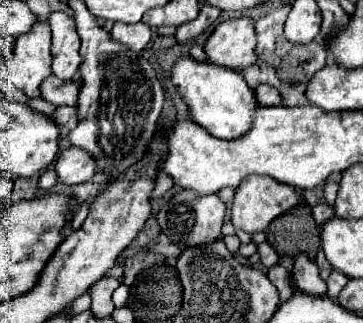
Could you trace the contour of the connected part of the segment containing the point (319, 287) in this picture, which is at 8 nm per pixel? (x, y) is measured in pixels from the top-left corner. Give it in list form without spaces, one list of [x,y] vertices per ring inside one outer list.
[[[303,253],[293,257],[291,277],[293,277],[297,289],[301,289],[305,293],[311,293],[311,295],[325,295],[327,293],[327,285],[319,277],[319,267]]]

